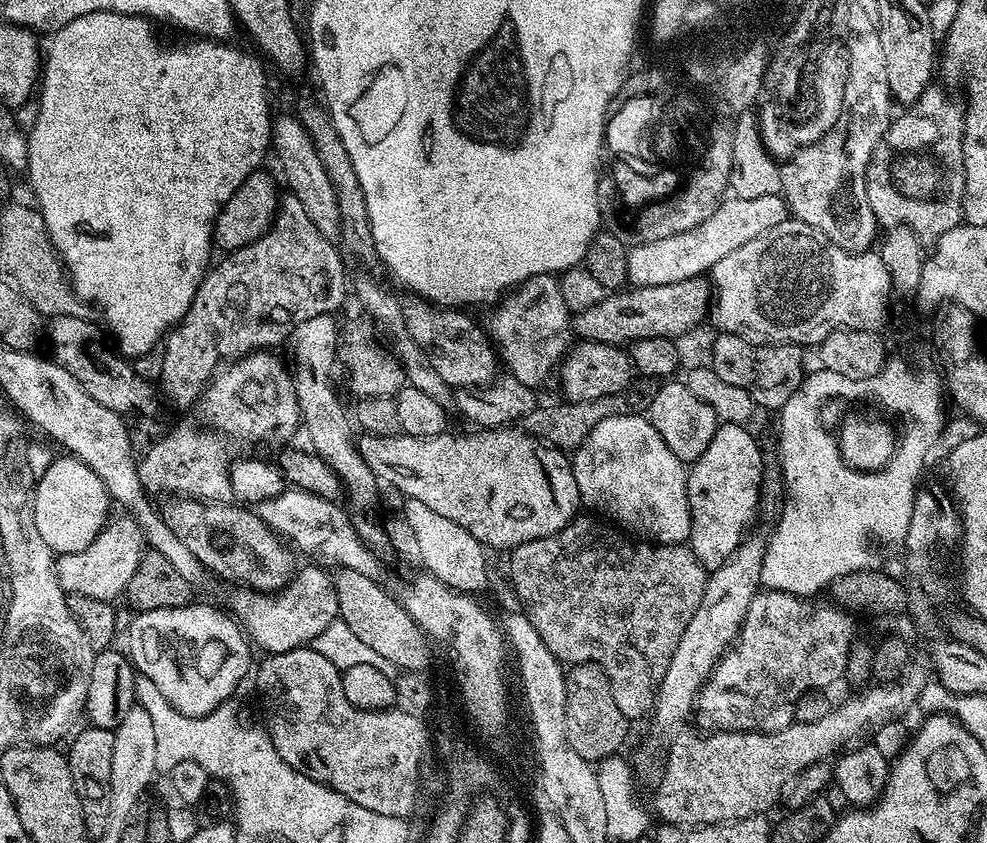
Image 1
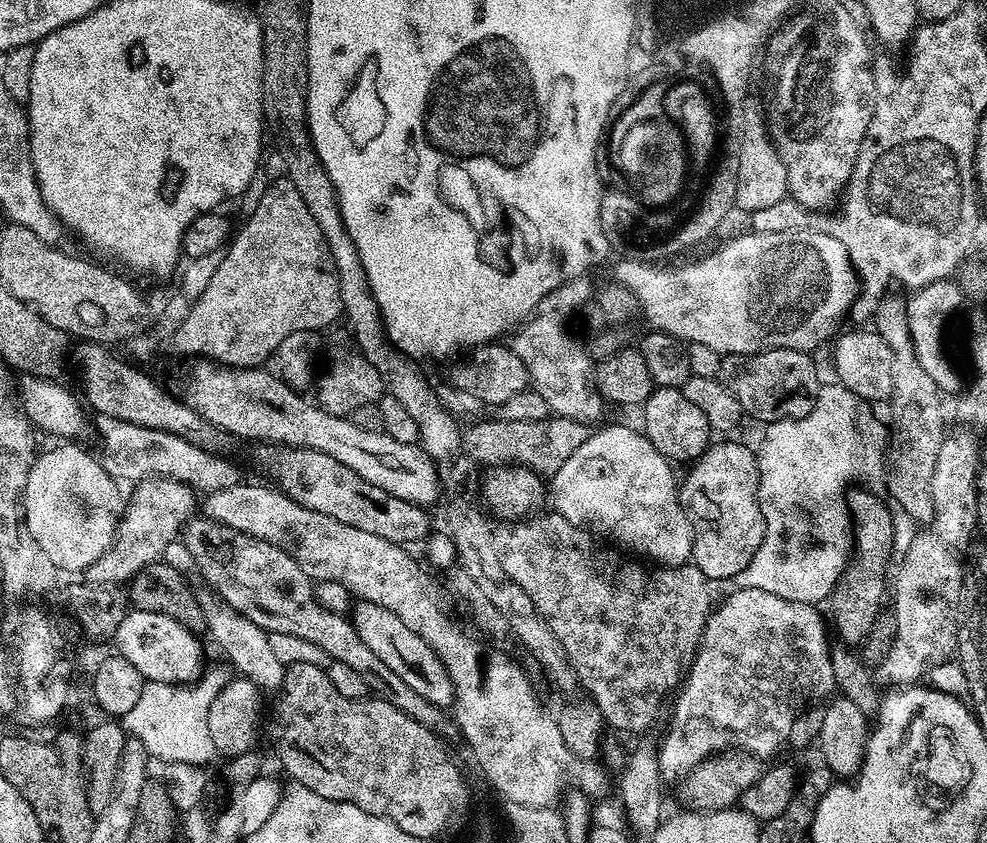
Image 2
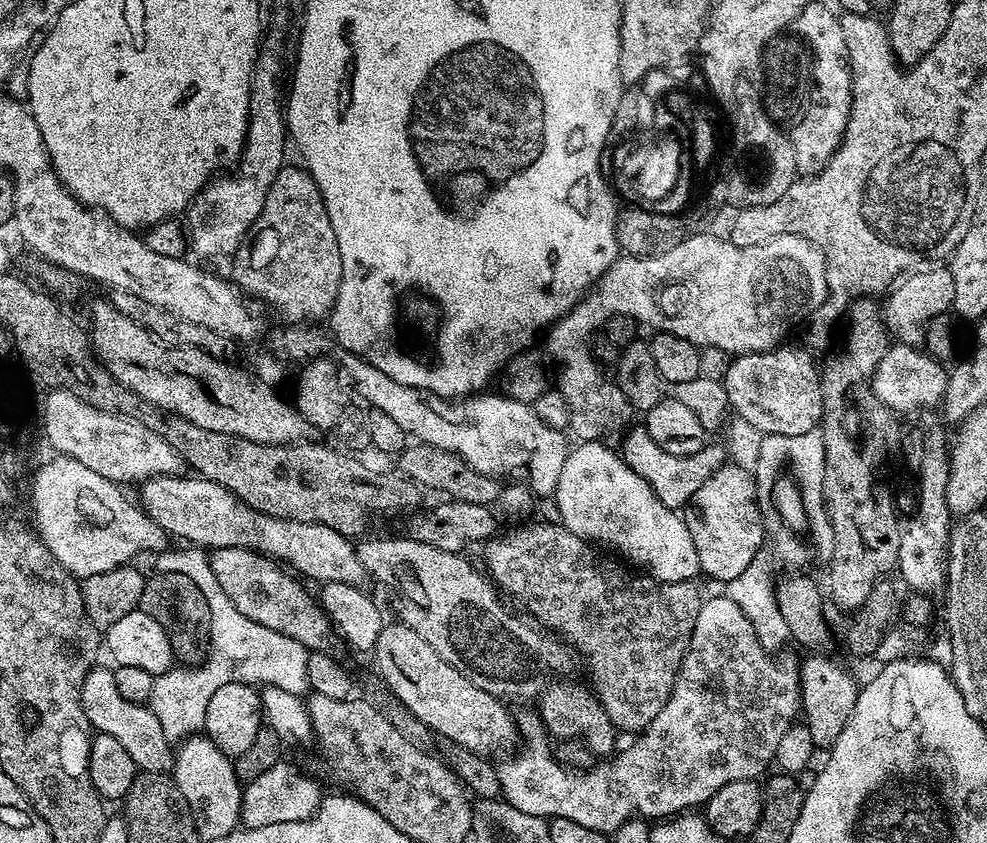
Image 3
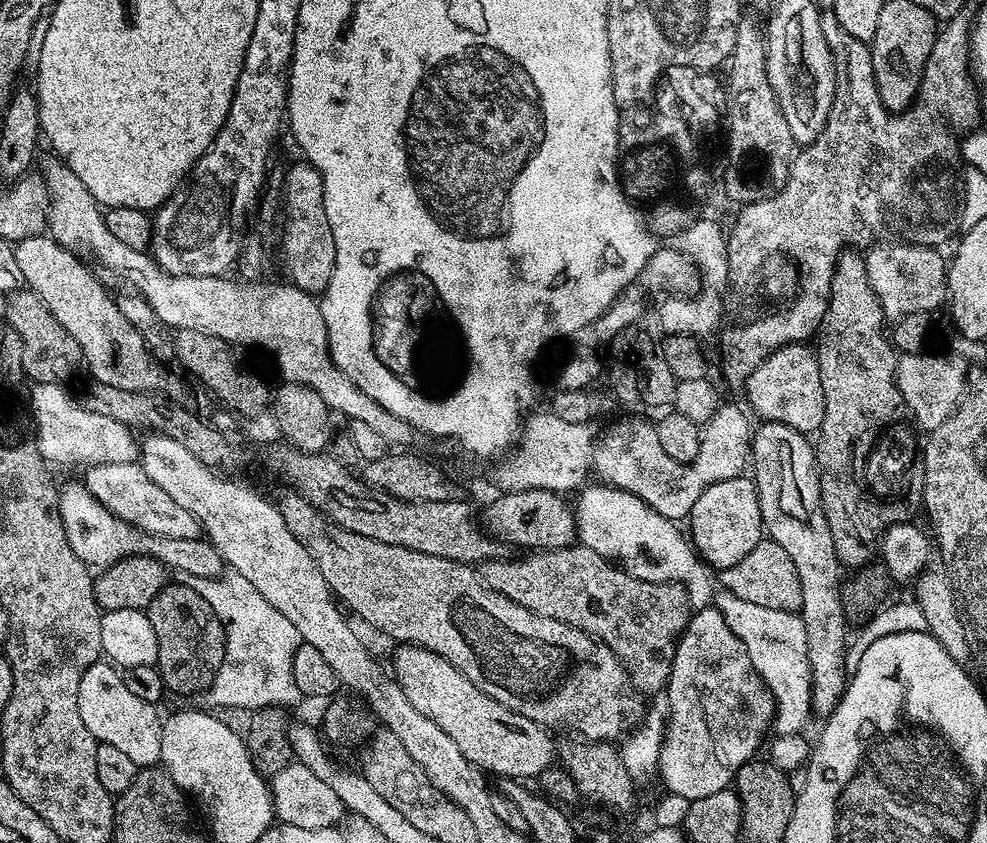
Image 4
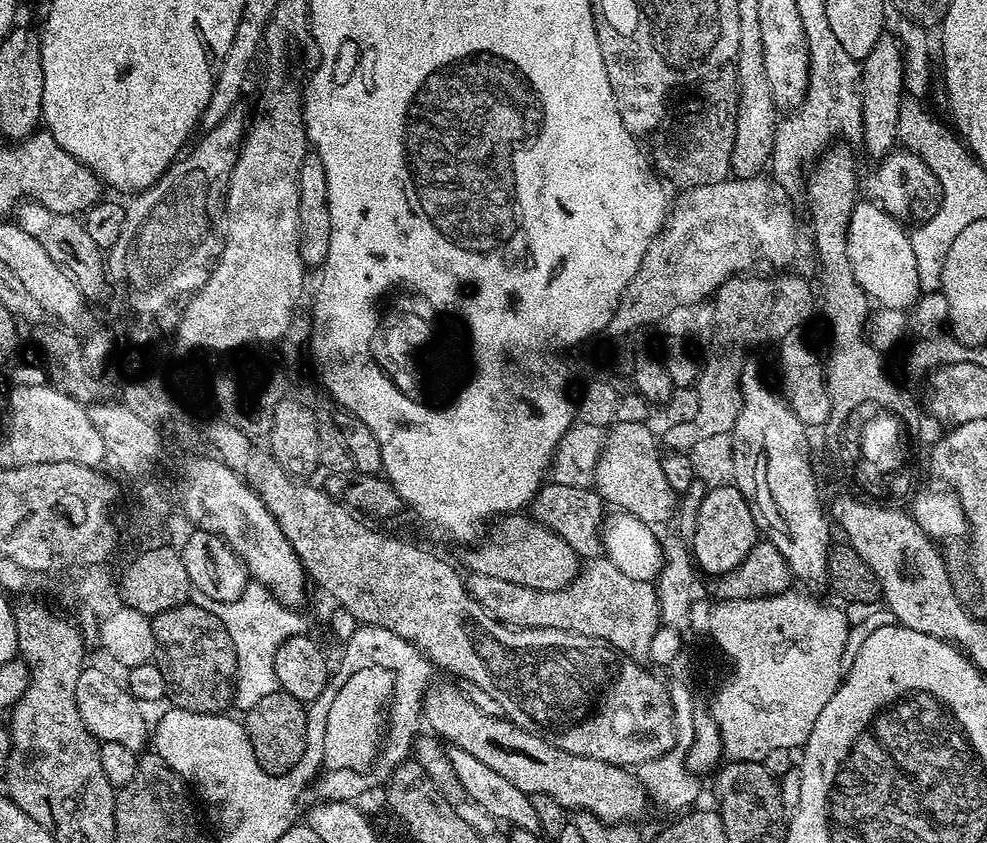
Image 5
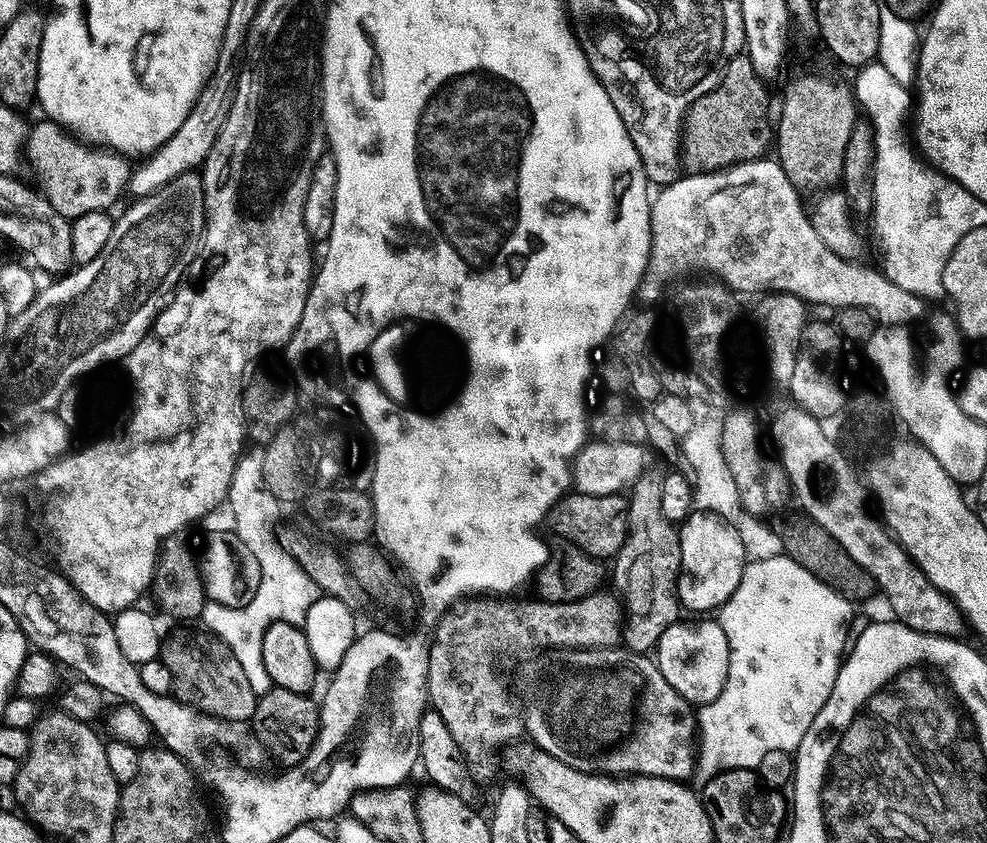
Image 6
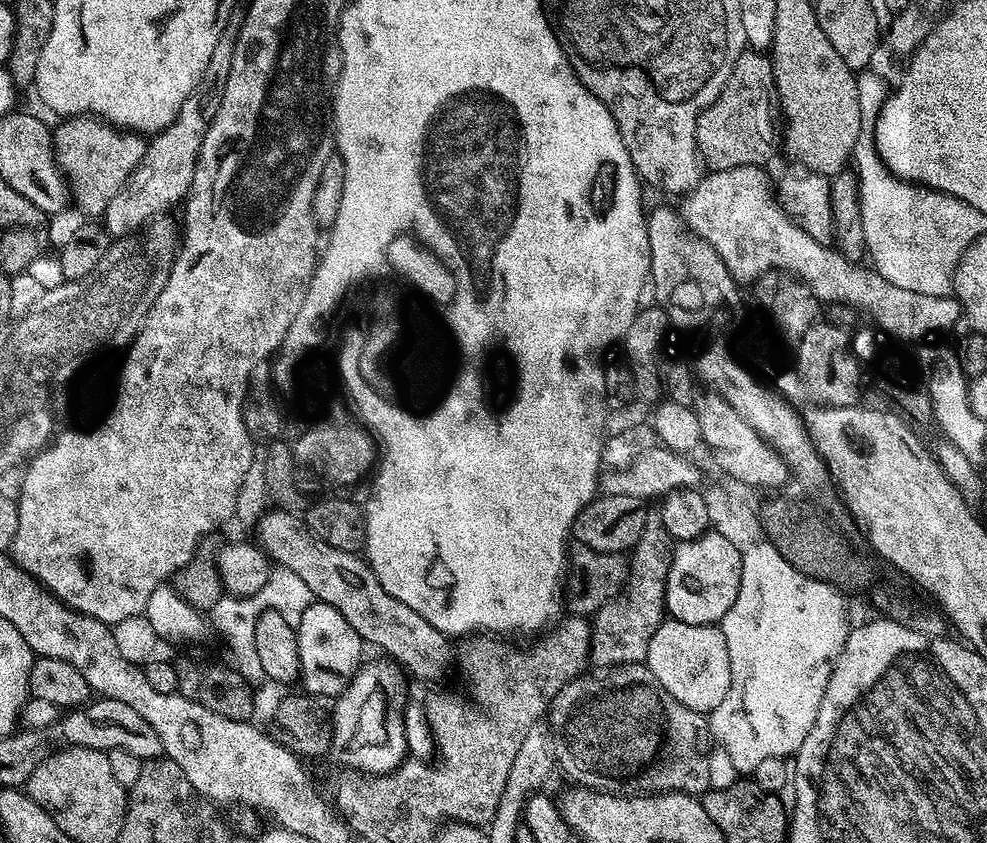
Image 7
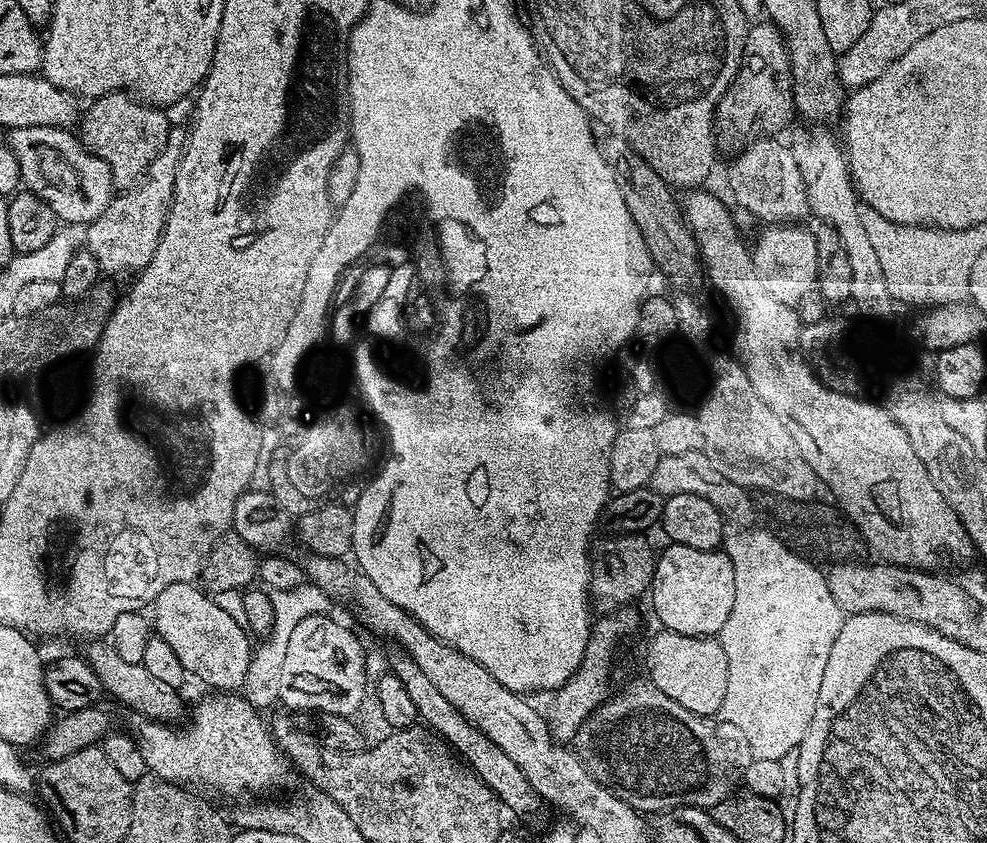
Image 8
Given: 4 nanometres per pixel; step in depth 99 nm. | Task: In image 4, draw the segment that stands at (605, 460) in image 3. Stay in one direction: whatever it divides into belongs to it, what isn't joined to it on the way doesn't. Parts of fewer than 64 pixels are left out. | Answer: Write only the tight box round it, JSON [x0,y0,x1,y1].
[574,483,714,609]

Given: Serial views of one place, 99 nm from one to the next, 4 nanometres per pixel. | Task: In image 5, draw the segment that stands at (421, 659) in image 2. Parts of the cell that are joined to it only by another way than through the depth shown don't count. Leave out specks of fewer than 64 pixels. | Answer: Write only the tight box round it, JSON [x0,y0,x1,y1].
[422,684,650,824]

